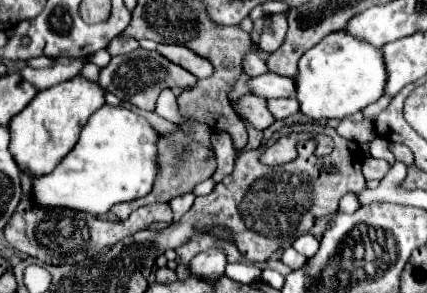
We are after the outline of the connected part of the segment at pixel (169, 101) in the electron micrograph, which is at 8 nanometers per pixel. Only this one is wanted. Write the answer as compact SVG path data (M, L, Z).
M163 89L159 99L157 99L157 107L155 107L155 113L161 115L163 119L175 123L175 125L181 125L183 119L179 117L179 109L177 109L177 101L175 101L175 95L171 93L171 89Z

